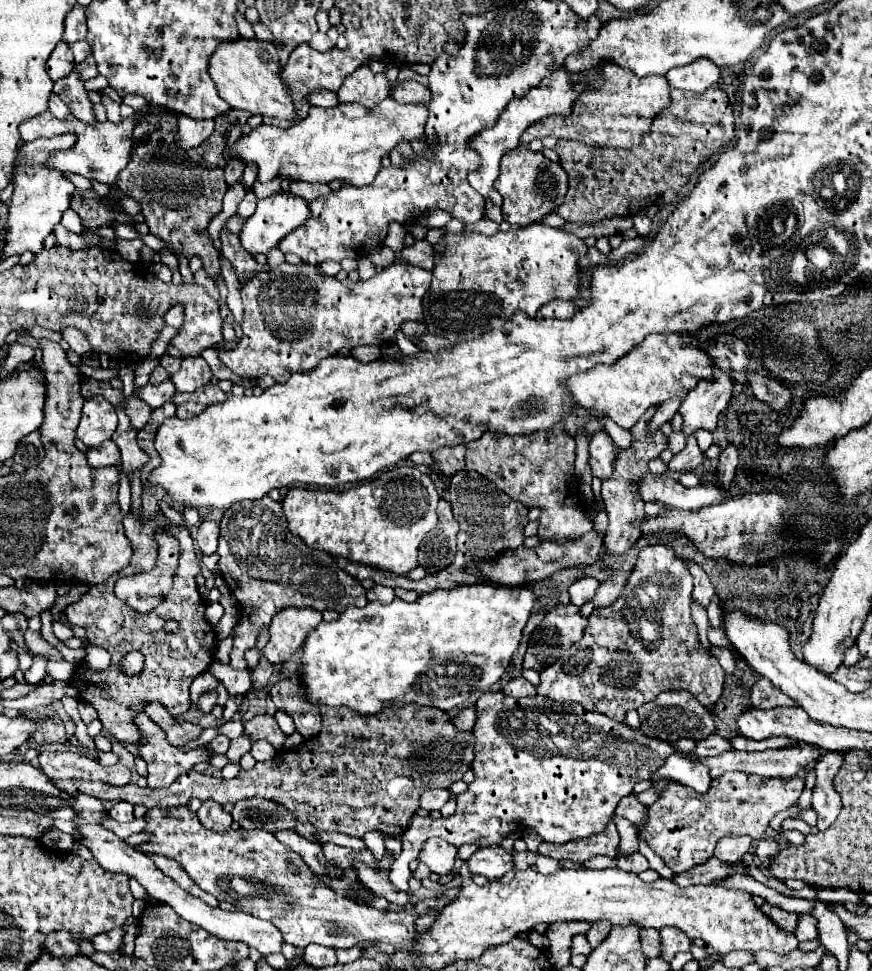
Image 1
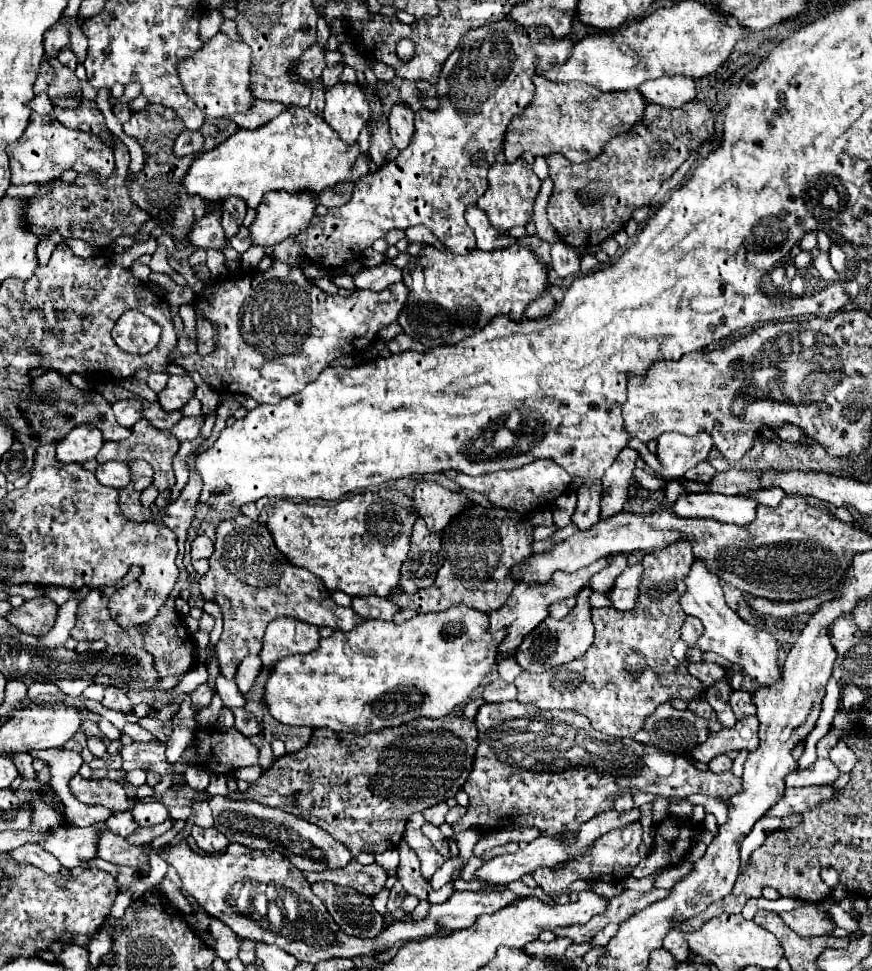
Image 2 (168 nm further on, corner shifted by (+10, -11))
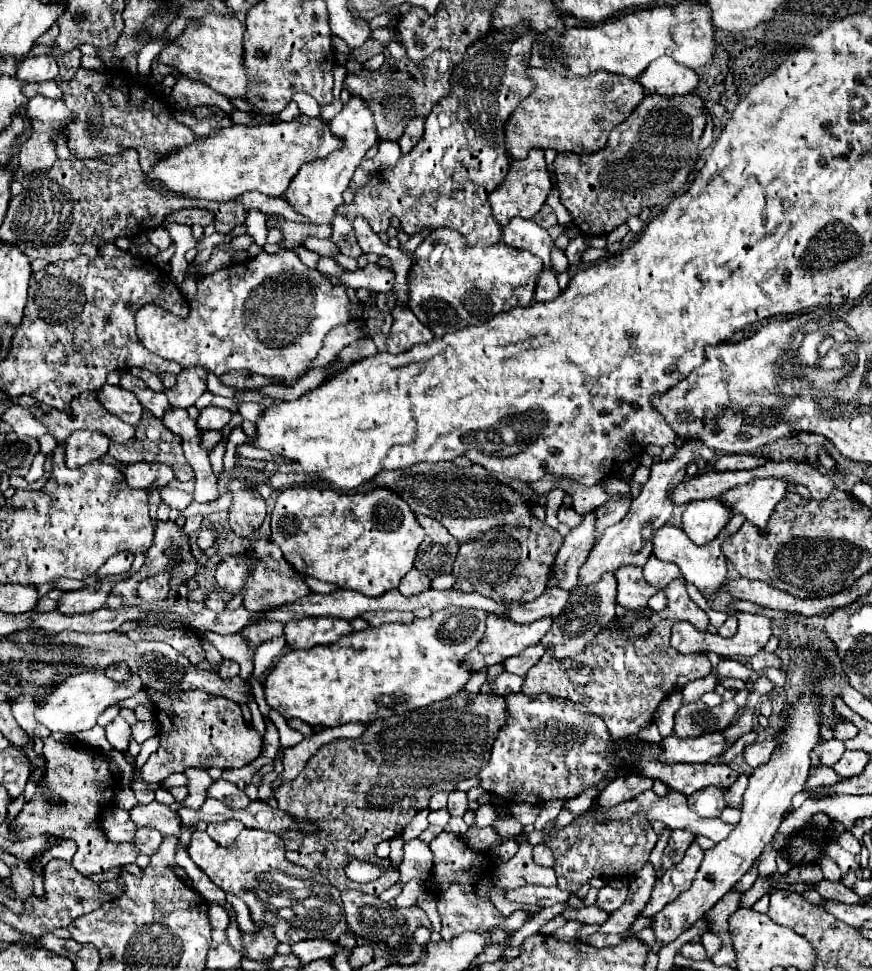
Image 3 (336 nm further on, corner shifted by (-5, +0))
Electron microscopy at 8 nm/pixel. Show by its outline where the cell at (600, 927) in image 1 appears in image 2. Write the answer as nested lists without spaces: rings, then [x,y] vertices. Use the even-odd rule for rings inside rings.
[[[609,924],[605,930],[601,930],[595,938],[593,938],[593,948],[603,948],[605,944],[609,944],[609,940],[617,934],[619,924]]]

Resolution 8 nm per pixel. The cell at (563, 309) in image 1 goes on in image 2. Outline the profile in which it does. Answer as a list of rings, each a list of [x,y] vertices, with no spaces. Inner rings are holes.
[[[543,292],[541,298],[533,300],[533,304],[529,304],[529,308],[523,312],[523,318],[527,318],[527,320],[529,320],[529,318],[539,318],[539,316],[549,314],[553,308],[555,308],[553,296],[551,296],[549,292]]]

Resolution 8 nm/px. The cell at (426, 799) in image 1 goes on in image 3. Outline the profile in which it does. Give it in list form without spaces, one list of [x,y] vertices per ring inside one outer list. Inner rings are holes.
[[[452,791],[448,795],[448,805],[446,805],[448,813],[452,817],[462,817],[468,809],[468,799],[466,799],[466,793],[464,791]]]

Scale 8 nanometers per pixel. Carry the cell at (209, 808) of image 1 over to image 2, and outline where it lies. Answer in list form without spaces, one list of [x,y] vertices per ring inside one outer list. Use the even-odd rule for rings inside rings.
[[[193,826],[191,836],[195,838],[197,846],[203,852],[209,852],[209,854],[221,852],[229,844],[229,840],[221,832],[217,832],[217,828],[199,828],[199,826]]]

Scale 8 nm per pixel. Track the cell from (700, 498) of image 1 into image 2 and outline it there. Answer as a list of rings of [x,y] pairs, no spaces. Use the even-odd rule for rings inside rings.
[[[687,494],[673,504],[673,512],[681,518],[711,518],[725,524],[747,526],[755,520],[759,502],[751,496],[723,496],[723,494]]]

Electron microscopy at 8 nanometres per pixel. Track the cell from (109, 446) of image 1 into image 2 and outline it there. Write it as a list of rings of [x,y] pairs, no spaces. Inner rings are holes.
[[[105,462],[97,468],[95,472],[97,480],[105,486],[111,486],[111,488],[125,488],[131,480],[131,472],[129,472],[129,466],[127,464],[117,464],[117,462]]]

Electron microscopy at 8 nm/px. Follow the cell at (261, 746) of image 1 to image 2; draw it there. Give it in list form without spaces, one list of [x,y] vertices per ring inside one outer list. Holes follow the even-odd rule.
[[[247,766],[247,768],[239,768],[235,770],[235,778],[237,780],[245,780],[245,782],[255,782],[261,776],[261,768],[259,766]]]

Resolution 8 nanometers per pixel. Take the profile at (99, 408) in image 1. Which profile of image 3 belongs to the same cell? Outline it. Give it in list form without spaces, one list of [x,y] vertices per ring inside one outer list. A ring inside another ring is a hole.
[[[76,431],[66,441],[66,465],[70,469],[82,467],[90,461],[100,459],[110,445],[110,437],[98,431]]]

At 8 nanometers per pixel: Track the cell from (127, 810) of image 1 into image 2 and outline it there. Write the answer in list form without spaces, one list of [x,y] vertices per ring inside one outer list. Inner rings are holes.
[[[117,812],[113,814],[109,820],[107,820],[107,826],[113,834],[119,834],[119,836],[129,836],[135,832],[135,828],[139,826],[135,820],[133,820],[133,814],[131,812]]]

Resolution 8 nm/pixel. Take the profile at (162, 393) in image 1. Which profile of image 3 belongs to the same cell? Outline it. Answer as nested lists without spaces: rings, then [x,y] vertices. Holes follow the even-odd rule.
[[[106,383],[100,389],[98,399],[104,407],[108,407],[108,411],[116,413],[122,421],[126,421],[130,425],[136,425],[136,421],[140,421],[140,417],[142,417],[144,407],[140,405],[140,401],[136,399],[136,395],[132,391]]]

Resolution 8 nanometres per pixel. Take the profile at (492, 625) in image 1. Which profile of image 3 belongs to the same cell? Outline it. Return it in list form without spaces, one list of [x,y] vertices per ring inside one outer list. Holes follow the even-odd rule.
[[[450,605],[442,611],[436,611],[432,613],[430,617],[426,619],[414,619],[412,623],[384,623],[380,627],[366,627],[364,631],[352,631],[350,635],[344,635],[338,639],[338,643],[330,643],[330,645],[324,645],[324,647],[312,647],[312,649],[300,649],[300,651],[288,651],[286,655],[280,657],[280,661],[274,665],[274,669],[268,673],[266,681],[264,681],[264,693],[266,693],[266,701],[272,709],[280,711],[280,715],[284,715],[286,719],[290,717],[298,717],[302,719],[304,723],[308,725],[324,725],[324,727],[336,727],[336,725],[342,725],[342,723],[372,723],[376,719],[388,719],[392,715],[402,715],[406,711],[414,711],[414,709],[420,709],[420,707],[426,707],[430,703],[436,703],[436,701],[444,701],[452,695],[456,695],[458,691],[462,691],[470,679],[470,669],[464,665],[464,659],[466,659],[466,653],[472,651],[484,637],[484,631],[486,631],[486,617],[488,613],[486,611],[478,611],[478,609],[472,609],[472,607],[456,607],[456,605]]]

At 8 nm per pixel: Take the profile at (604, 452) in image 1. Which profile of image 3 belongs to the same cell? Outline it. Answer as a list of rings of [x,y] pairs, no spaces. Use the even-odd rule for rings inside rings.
[[[596,511],[584,513],[582,523],[564,537],[564,543],[556,555],[552,569],[560,573],[560,587],[572,591],[576,587],[576,573],[586,561],[596,541]]]

